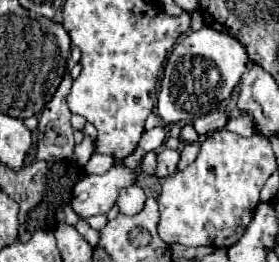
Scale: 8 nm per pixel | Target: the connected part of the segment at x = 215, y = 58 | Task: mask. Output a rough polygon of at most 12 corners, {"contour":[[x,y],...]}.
{"contour":[[231,35],[181,37],[157,113],[191,123],[227,99],[247,69]]}

